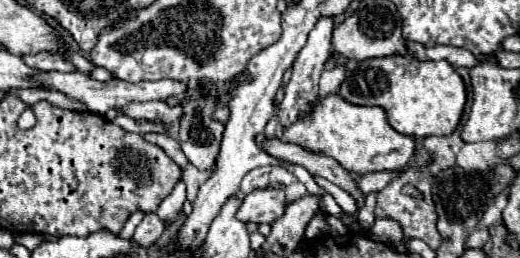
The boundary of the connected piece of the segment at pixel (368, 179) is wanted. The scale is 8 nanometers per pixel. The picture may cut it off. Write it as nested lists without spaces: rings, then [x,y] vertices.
[[[380,171],[380,173],[364,173],[364,175],[356,175],[354,181],[356,181],[356,187],[362,195],[368,195],[368,193],[378,193],[382,191],[390,179],[398,177],[398,173],[390,173],[390,171]]]

